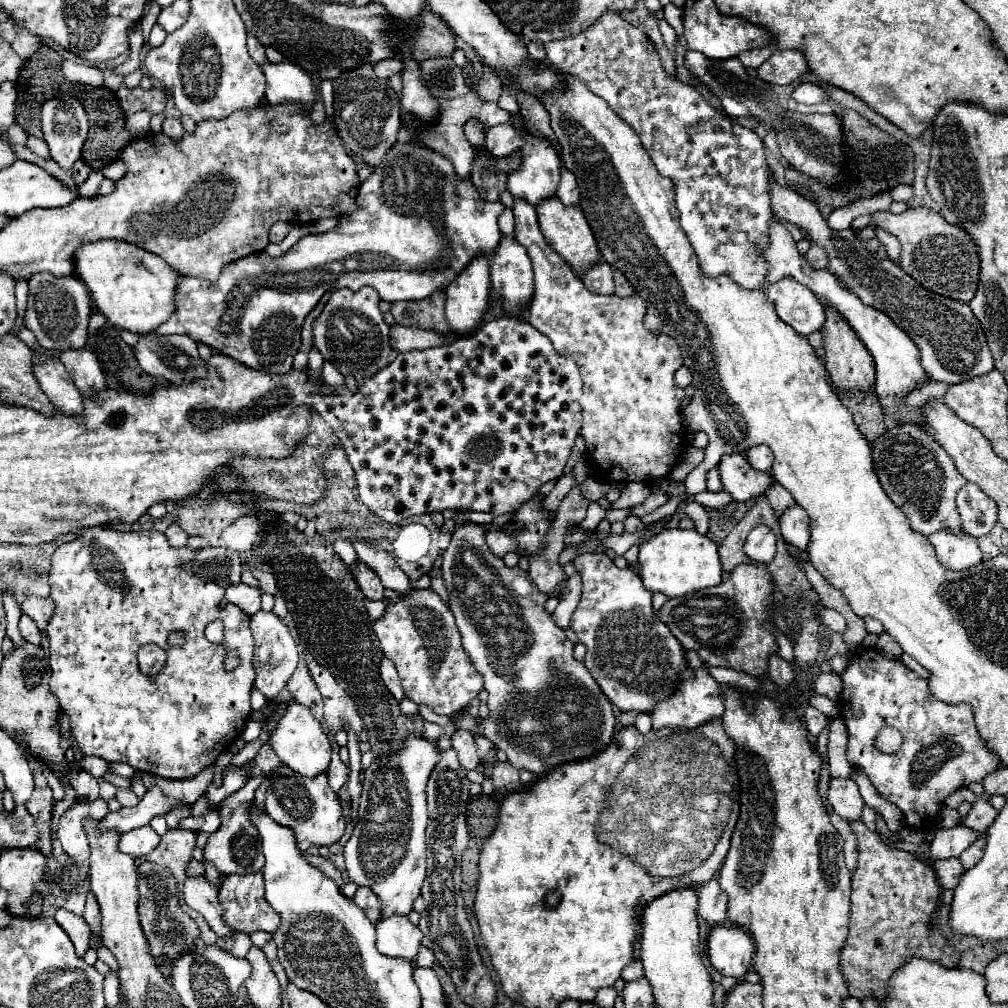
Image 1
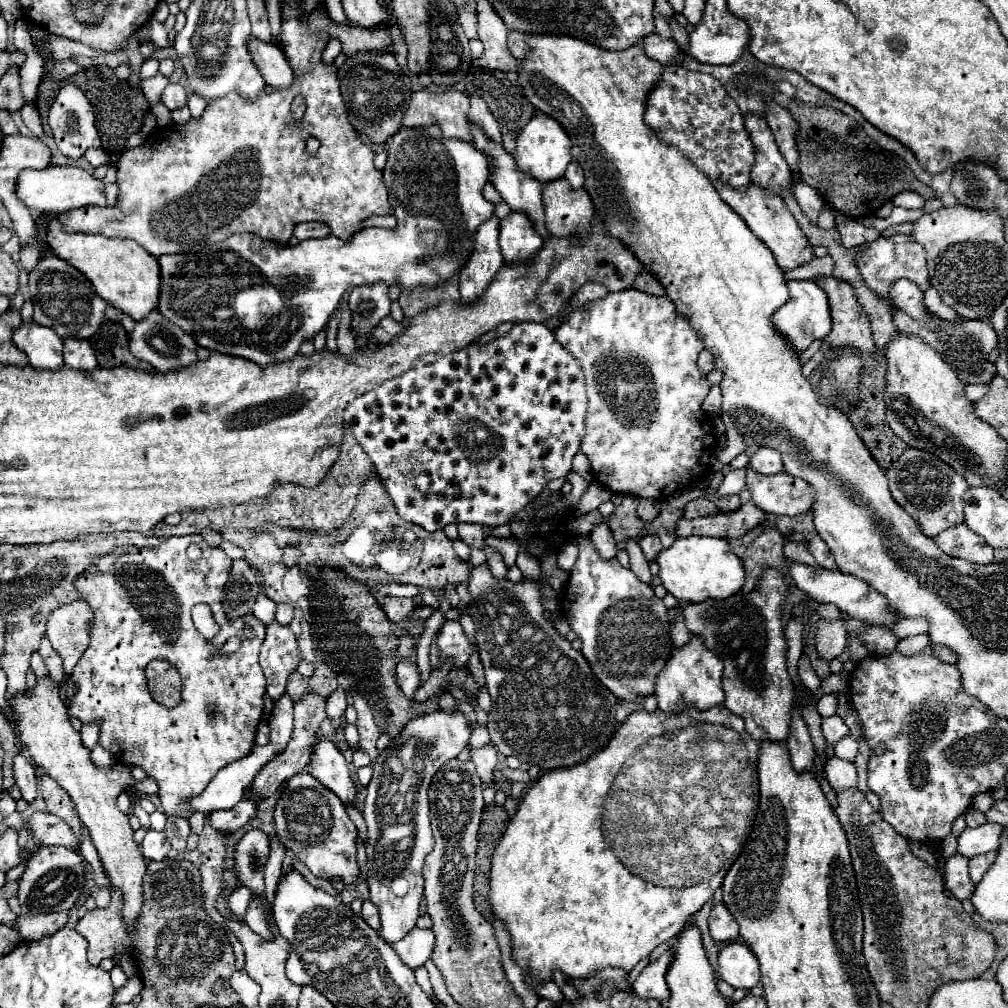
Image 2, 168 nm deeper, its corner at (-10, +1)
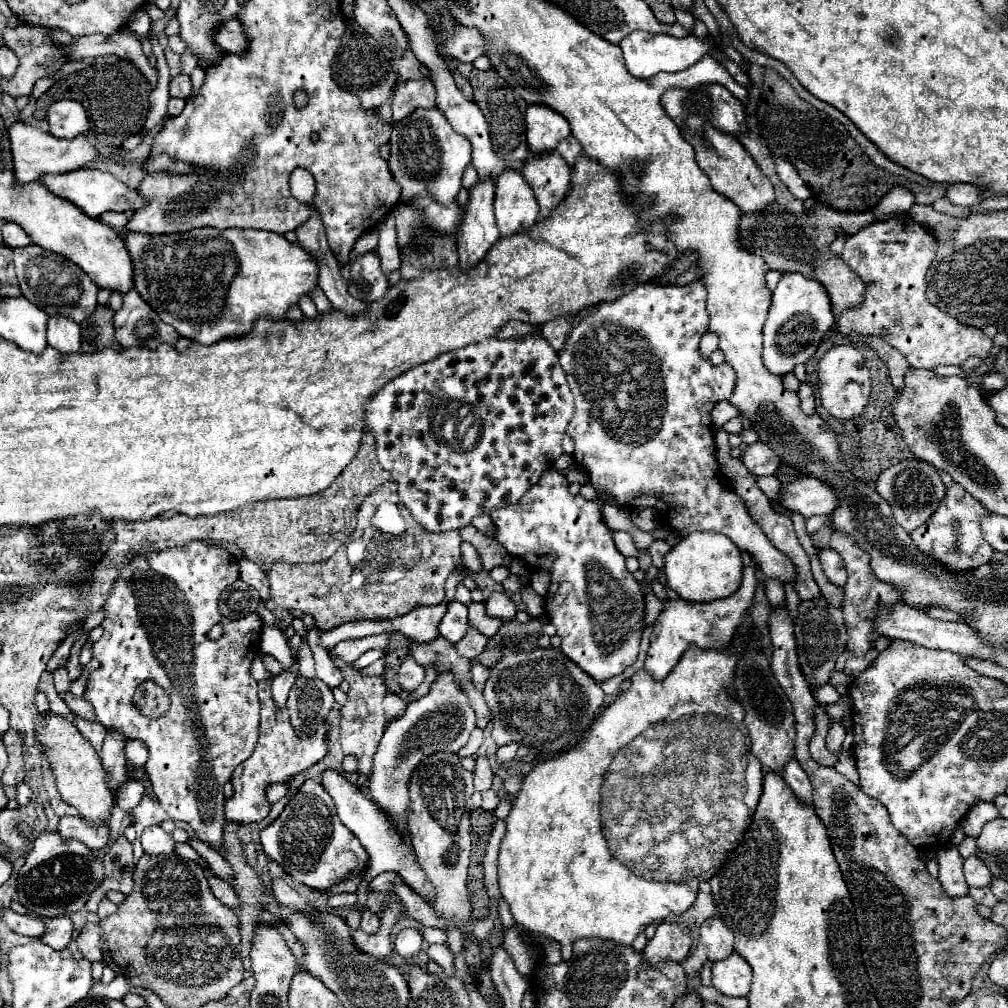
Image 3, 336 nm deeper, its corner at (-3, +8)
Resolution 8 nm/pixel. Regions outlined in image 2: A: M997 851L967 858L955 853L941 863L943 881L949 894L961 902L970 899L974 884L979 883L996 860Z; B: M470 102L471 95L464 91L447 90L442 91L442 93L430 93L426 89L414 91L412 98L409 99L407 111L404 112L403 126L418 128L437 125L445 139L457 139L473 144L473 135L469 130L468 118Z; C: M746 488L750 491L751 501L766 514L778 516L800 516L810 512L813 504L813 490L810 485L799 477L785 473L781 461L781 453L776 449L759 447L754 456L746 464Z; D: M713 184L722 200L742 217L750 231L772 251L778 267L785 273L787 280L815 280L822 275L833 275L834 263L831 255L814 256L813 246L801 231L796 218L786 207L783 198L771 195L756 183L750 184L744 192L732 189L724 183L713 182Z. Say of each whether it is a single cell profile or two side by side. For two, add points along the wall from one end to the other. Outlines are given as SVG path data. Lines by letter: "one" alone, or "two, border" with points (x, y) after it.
A: two, border (969, 858), (968, 874), (975, 883)
B: one
C: two, border (748, 466), (761, 474), (774, 474), (783, 470)
D: two, border (814, 256), (807, 264), (798, 266), (785, 274)

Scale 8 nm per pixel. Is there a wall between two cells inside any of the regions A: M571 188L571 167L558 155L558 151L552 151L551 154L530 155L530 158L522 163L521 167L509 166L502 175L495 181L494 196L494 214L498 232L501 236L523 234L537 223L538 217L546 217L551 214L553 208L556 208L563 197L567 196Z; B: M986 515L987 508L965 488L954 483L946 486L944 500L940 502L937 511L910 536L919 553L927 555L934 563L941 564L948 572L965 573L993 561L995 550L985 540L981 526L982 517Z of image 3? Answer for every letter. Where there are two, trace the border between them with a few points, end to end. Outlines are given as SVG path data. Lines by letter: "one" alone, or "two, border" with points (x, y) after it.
A: two, border (520, 167), (522, 176), (530, 187), (538, 205), (539, 216)
B: one

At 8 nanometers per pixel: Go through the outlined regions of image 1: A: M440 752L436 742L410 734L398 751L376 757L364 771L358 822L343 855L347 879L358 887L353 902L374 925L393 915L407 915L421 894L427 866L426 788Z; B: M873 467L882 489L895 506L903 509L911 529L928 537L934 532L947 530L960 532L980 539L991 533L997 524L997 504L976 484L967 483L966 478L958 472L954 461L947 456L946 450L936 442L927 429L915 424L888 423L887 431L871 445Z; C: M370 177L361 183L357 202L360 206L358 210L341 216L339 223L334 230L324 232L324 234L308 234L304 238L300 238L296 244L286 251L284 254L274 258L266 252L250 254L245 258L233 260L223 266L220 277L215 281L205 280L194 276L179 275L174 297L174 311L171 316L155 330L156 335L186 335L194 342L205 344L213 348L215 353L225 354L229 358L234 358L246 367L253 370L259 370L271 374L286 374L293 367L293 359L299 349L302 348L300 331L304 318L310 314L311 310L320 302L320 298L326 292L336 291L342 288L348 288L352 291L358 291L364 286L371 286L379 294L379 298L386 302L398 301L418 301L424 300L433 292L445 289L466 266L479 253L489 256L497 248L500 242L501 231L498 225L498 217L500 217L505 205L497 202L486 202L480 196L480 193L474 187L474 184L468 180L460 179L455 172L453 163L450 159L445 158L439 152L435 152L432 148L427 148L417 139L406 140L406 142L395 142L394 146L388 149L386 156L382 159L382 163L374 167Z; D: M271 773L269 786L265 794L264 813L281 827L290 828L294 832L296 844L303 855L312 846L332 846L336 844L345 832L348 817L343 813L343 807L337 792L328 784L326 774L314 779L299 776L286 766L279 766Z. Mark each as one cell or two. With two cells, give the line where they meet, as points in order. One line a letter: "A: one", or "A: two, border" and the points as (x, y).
A: two, border (358, 887), (366, 886), (375, 895), (378, 901), (378, 915), (381, 918)
B: two, border (967, 483), (955, 497), (956, 510), (962, 530)
C: one
D: one

